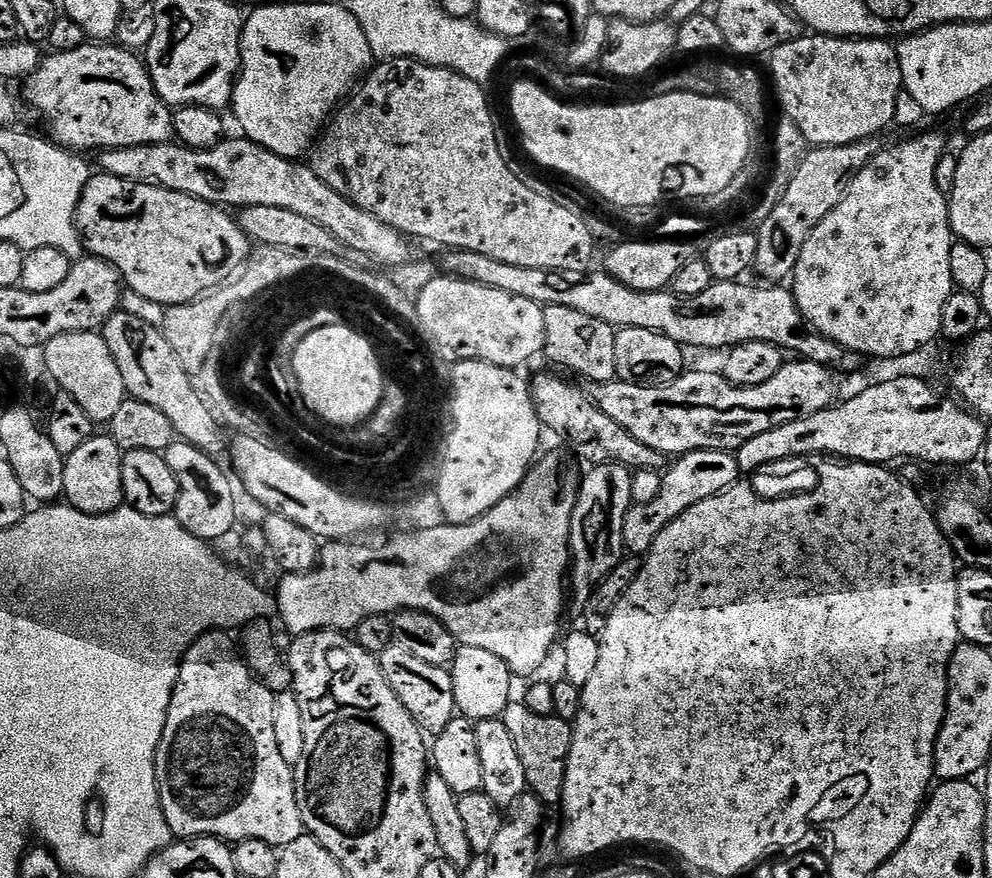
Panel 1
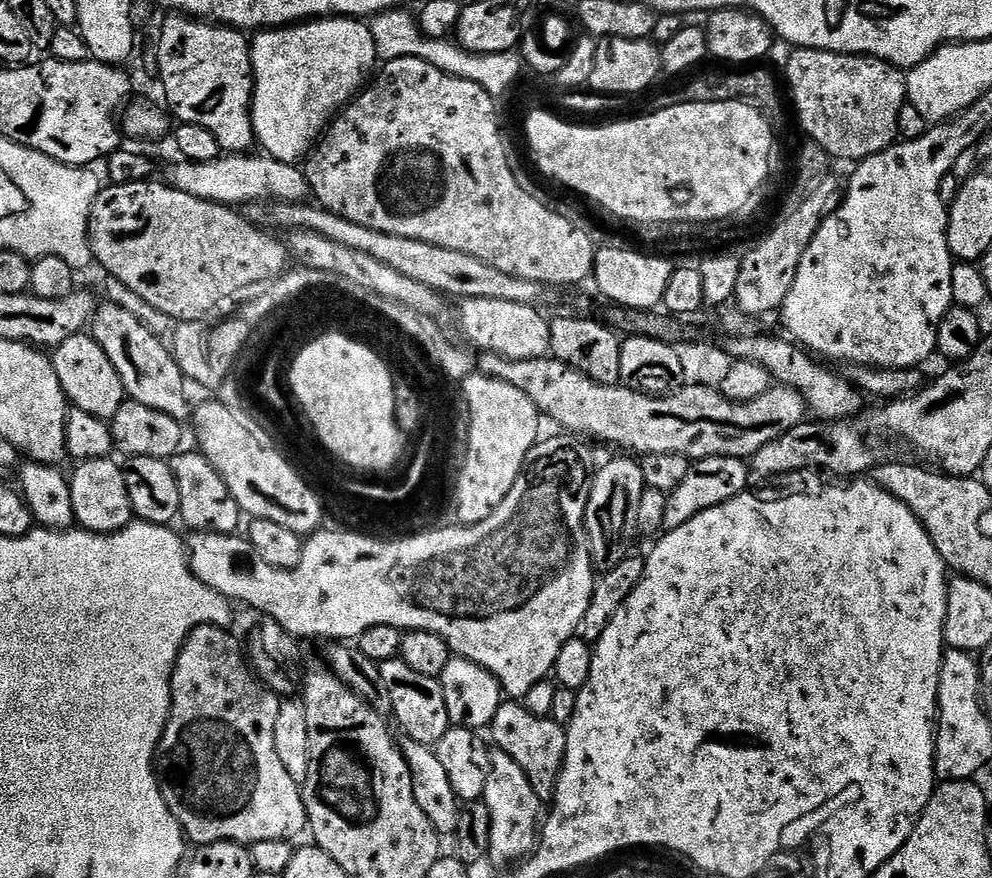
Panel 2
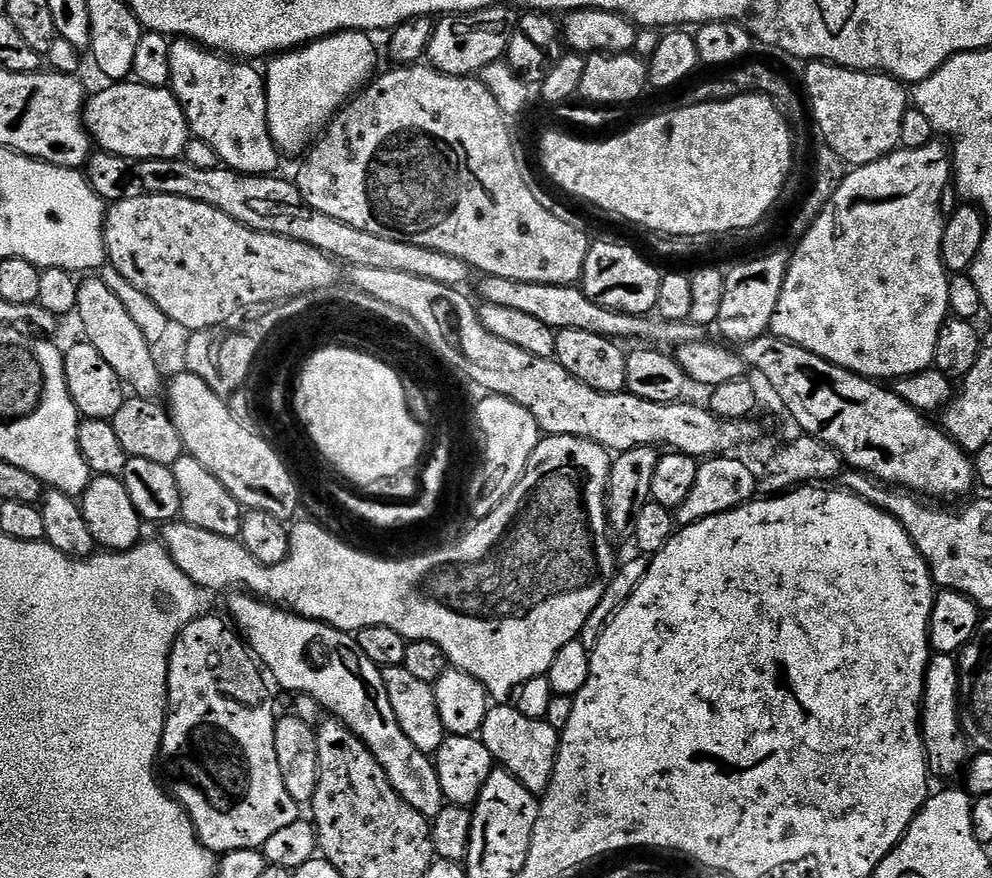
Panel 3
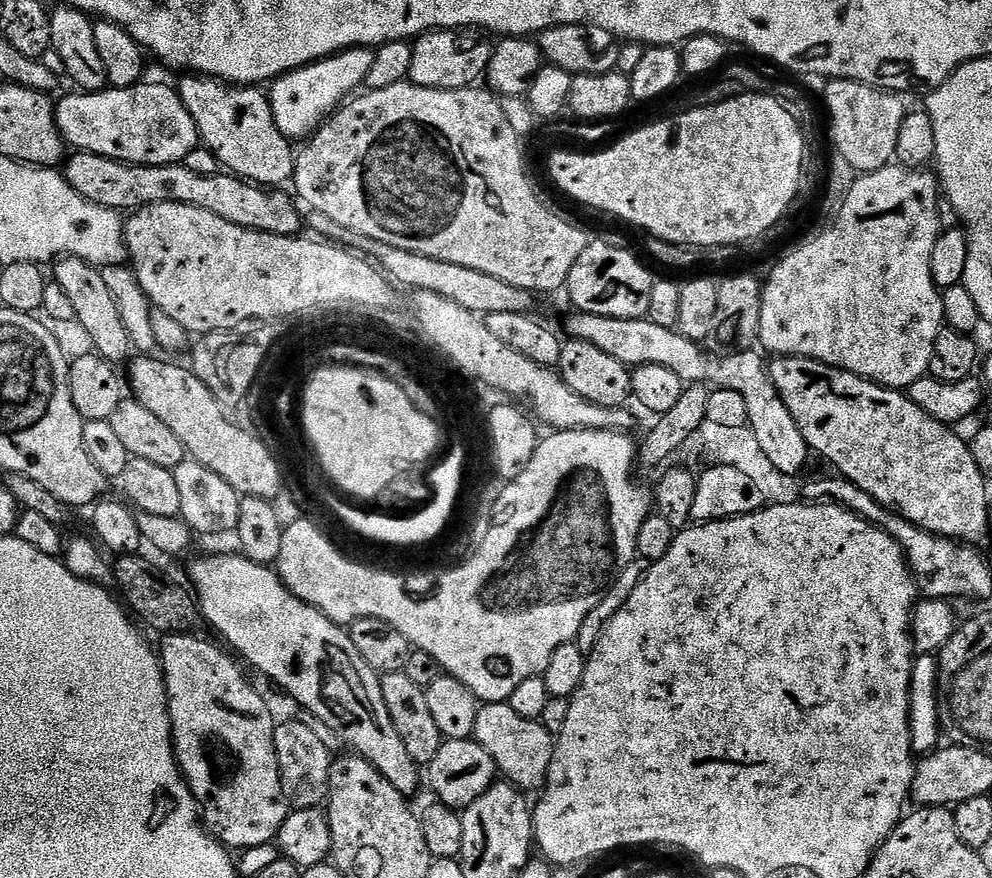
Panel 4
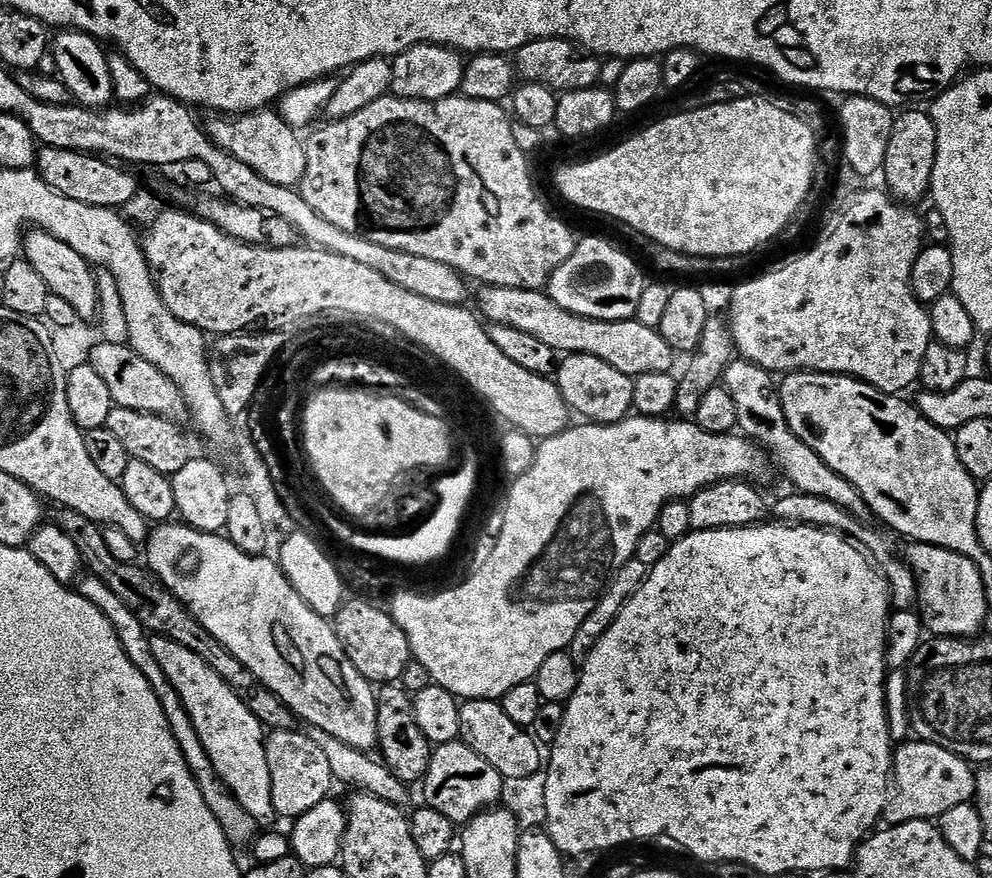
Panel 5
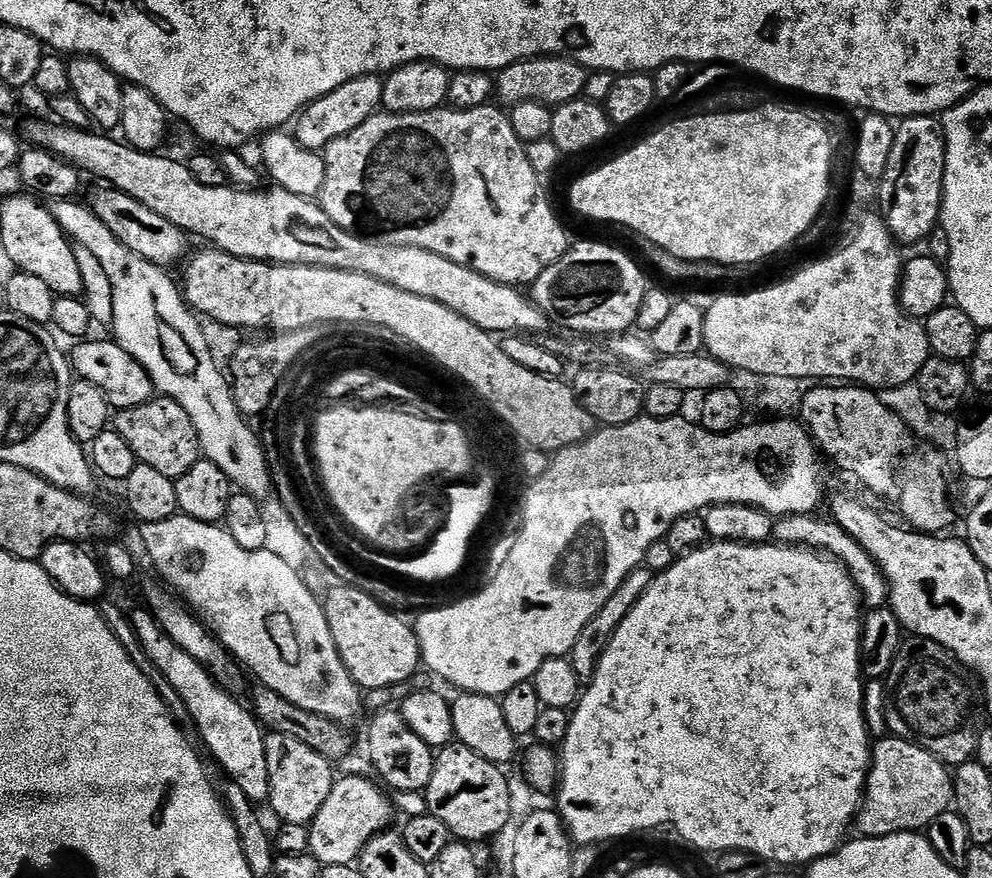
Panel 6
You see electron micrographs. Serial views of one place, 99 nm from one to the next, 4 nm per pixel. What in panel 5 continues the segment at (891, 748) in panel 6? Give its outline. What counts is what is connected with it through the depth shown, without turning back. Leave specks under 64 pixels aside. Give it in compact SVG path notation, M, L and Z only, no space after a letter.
M915 738L909 740L909 744L904 744L901 748L899 745L894 752L894 791L886 809L886 820L889 825L905 824L915 820L939 821L940 816L948 810L971 801L976 794L976 772L967 760L937 744Z

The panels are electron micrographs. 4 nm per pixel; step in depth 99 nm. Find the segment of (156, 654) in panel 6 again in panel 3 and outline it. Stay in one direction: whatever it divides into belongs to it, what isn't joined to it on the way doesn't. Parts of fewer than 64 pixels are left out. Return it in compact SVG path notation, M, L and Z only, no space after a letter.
M201 614L195 620L185 624L184 629L176 635L176 641L172 643L172 653L168 659L168 720L164 724L164 741L160 744L162 768L164 764L169 778L176 783L177 792L174 792L174 798L188 811L197 838L213 854L223 854L243 848L263 849L266 838L270 838L277 830L290 826L290 822L301 819L302 816L301 805L296 804L294 798L290 798L290 790L286 790L286 782L282 782L282 766L278 766L278 750L274 750L274 730L278 711L276 712L276 704L272 701L267 686L264 685L265 673L262 671L261 665L254 659L247 643L233 631L229 621L225 620Z

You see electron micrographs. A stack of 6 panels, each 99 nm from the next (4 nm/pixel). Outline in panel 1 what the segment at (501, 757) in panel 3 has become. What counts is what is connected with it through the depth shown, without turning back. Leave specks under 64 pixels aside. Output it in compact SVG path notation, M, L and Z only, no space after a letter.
M523 702L508 704L502 719L506 730L510 730L510 738L514 738L518 758L522 758L530 792L551 806L559 805L564 795L573 725L560 720L556 715L534 714L534 710L530 710Z

